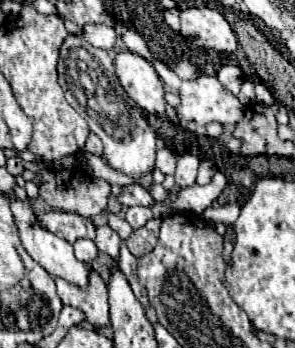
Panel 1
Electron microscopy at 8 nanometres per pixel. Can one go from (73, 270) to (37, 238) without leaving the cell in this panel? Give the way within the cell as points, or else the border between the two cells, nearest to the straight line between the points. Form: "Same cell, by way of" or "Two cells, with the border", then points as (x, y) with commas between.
Same cell, by way of (55, 254)

